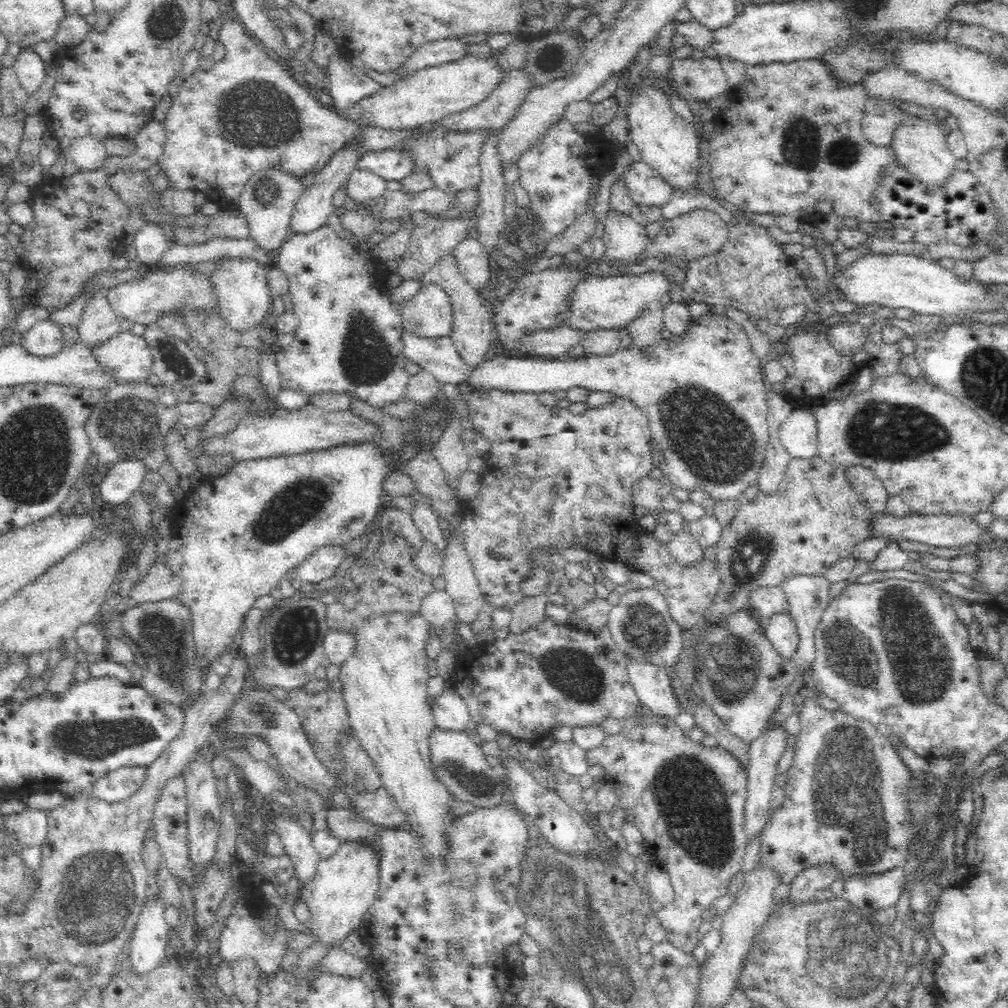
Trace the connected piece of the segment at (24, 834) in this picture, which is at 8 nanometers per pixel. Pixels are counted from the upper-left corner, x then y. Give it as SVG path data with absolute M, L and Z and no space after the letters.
M26 807L12 814L13 829L20 842L28 848L40 847L48 836L48 814L44 808Z

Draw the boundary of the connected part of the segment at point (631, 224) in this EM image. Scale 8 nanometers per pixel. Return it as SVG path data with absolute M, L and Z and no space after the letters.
M610 204L603 221L602 240L608 247L605 259L609 261L630 260L646 248L652 238L640 221L632 218Z

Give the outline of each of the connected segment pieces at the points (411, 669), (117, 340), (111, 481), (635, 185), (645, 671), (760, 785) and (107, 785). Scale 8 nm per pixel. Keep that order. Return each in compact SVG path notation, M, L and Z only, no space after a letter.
M386 609L372 611L367 617L350 622L347 631L353 638L353 647L339 664L337 681L342 684L340 692L347 704L349 724L362 747L380 769L385 788L397 798L402 810L410 815L411 830L424 833L425 850L433 850L434 858L438 858L443 845L438 830L444 823L452 820L447 815L452 796L444 786L436 782L429 761L427 738L435 727L435 722L428 707L426 690L429 675L425 640L428 638L428 629L429 624L418 613Z
M122 331L94 350L100 362L114 367L120 382L152 380L154 357L148 339Z
M145 456L126 458L109 467L105 476L96 480L102 500L112 507L127 504L132 493L141 486L149 470Z
M634 162L624 175L630 183L634 205L661 207L673 193L673 188L664 177L645 162Z
M630 659L628 674L640 704L655 715L674 719L685 711L683 702L672 686L670 670Z
M767 726L759 738L752 741L749 746L747 793L741 824L747 846L753 845L754 842L759 840L760 833L766 824L767 816L772 810L770 807L770 793L775 785L776 764L786 749L787 738L783 727L768 728Z
M120 767L96 777L91 795L106 802L120 802L138 790L142 779L143 767Z

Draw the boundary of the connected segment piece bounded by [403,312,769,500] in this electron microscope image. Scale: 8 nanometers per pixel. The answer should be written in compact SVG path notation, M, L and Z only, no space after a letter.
M708 312L696 319L692 319L692 322L688 325L688 328L683 333L677 335L666 335L663 338L658 339L656 342L640 345L633 342L630 346L624 346L615 348L606 354L590 354L587 353L580 357L538 357L538 356L528 356L520 355L516 353L516 356L490 356L482 359L482 362L473 364L466 361L460 353L458 353L458 347L456 343L450 338L433 338L433 339L423 339L417 336L410 336L407 332L404 332L405 338L405 350L404 355L412 362L416 362L421 368L430 371L436 379L441 383L448 384L454 383L457 385L467 385L473 390L502 390L504 392L552 392L556 390L566 390L571 386L581 386L589 391L597 390L610 392L616 397L626 397L634 401L638 407L642 408L646 413L646 418L649 418L650 430L653 431L654 435L654 452L656 453L656 461L658 466L658 476L663 476L665 482L670 484L670 486L678 486L680 489L694 490L698 488L699 490L706 490L712 494L715 500L736 500L744 490L744 486L752 484L752 482L757 482L758 470L760 470L760 464L762 464L762 455L764 455L764 443L766 442L766 437L768 436L768 427L766 420L766 401L765 392L768 390L769 385L764 384L762 381L762 362L760 362L752 352L751 344L749 341L749 336L745 329L743 329L736 321L730 319L726 315L717 315L712 312Z

